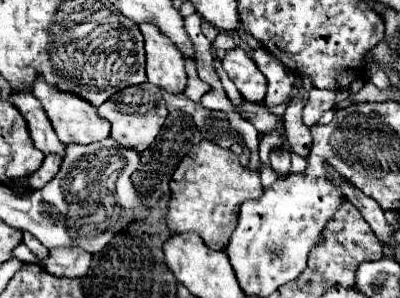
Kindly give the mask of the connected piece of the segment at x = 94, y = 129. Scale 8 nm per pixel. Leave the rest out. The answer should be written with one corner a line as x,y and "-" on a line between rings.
40,74
36,76
34,80
34,96
42,102
58,138
62,144
72,144
72,142
78,142
78,144
90,144
90,142
98,142
102,138
108,138
110,136
110,122
106,122
104,118
98,116
96,112
96,106
90,104
88,100
80,98
78,94
72,94
72,92
64,92
52,84
48,84

